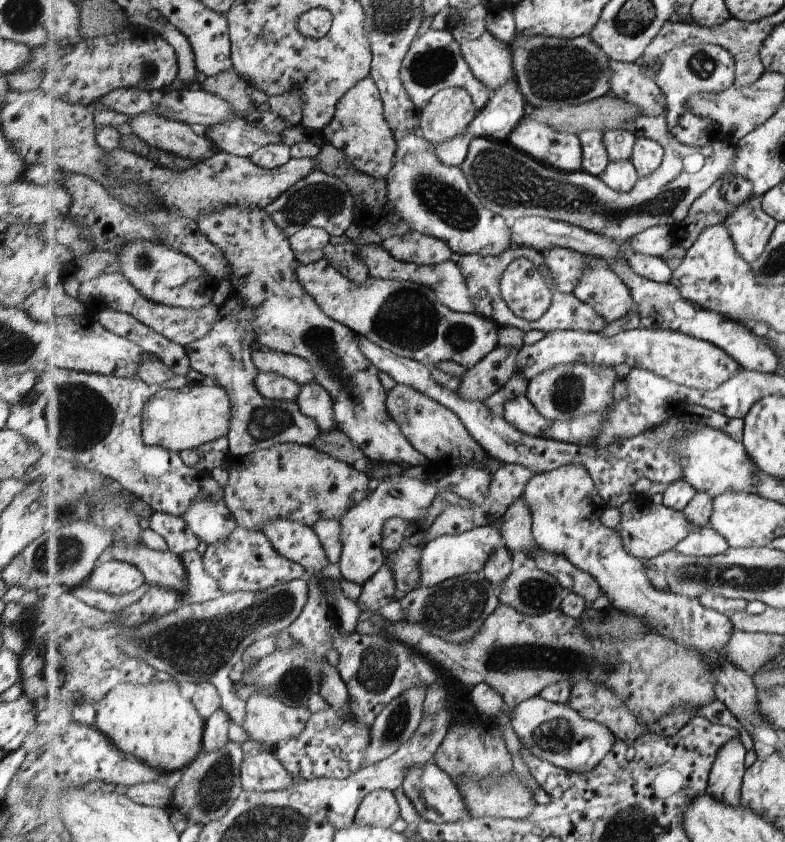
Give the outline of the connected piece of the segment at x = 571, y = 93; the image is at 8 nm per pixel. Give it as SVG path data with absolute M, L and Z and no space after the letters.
M517 34L521 40L515 46L514 78L519 78L519 90L525 96L528 108L550 108L554 112L584 104L611 94L611 62L609 56L591 36L577 40L561 40L544 35Z

